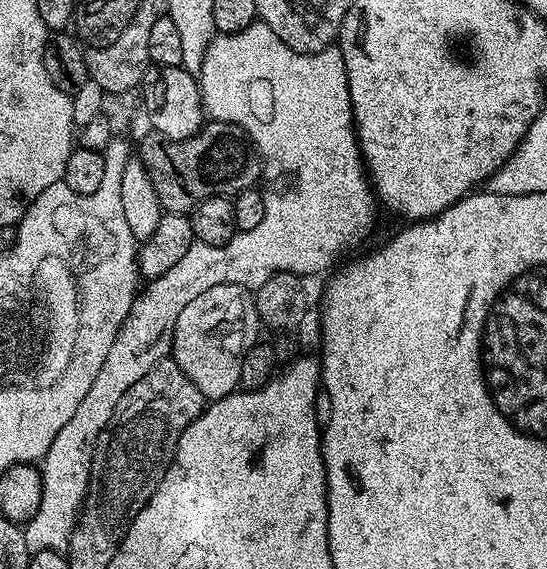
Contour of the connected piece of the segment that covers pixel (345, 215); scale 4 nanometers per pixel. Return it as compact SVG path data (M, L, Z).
M256 21L243 31L216 34L205 53L197 78L199 88L203 91L206 114L216 123L232 123L242 127L263 160L267 183L267 187L262 188L265 221L261 221L257 229L238 232L220 247L210 247L198 241L192 243L189 253L185 253L185 257L181 257L181 261L177 261L169 273L161 273L161 277L150 280L136 294L129 317L125 317L112 348L105 356L105 365L101 365L101 373L97 373L97 381L89 385L89 393L85 393L73 417L69 417L61 433L53 437L53 445L49 445L42 457L41 501L23 527L23 536L32 552L62 552L66 548L79 521L79 510L83 507L95 442L111 424L111 418L123 403L125 393L129 393L129 389L133 389L133 385L137 385L137 381L141 381L141 377L145 377L145 373L149 373L157 361L170 356L177 319L189 301L201 297L201 293L205 293L205 289L213 289L213 285L241 285L258 289L282 271L304 277L319 275L346 247L359 242L375 227L377 196L370 178L365 174L363 154L359 152L347 70L343 52L338 46L327 47L316 55L302 55L281 41L281 37L277 37L267 23Z

